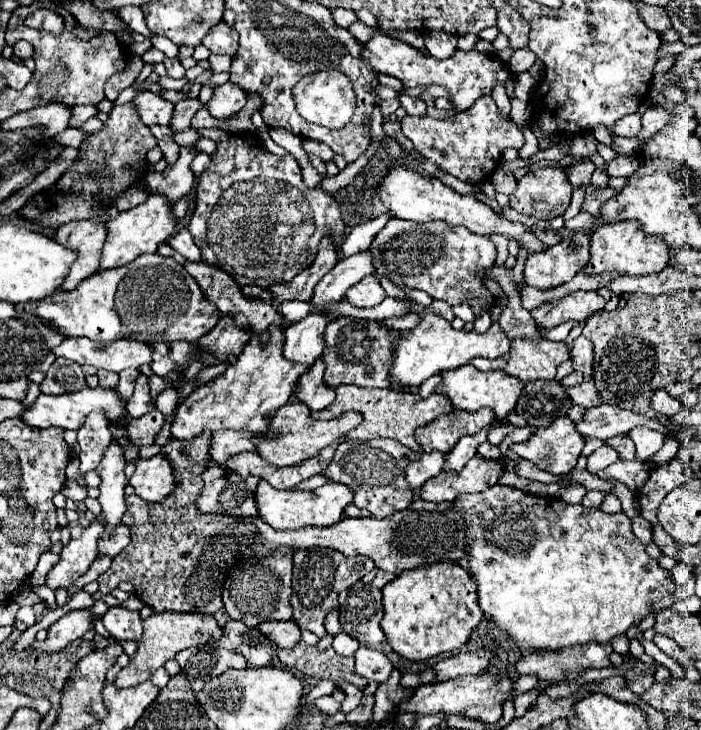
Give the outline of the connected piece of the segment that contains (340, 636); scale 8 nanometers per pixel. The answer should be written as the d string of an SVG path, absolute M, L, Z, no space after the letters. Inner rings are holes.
M341 632L334 636L334 649L336 649L336 653L340 653L340 655L354 655L354 651L358 649L358 641L354 639L354 637L350 637L350 635L346 635L346 633Z

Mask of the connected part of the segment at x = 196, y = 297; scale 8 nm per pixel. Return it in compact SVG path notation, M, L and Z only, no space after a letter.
M158 253L140 255L136 261L124 267L116 267L80 281L80 285L76 285L72 291L58 291L50 297L16 305L16 309L34 313L38 319L58 329L64 337L82 335L102 343L114 341L116 315L120 319L120 329L158 329L152 333L152 337L154 341L164 343L198 341L220 321L220 311L206 299L194 277L188 275L188 271L172 257L162 257Z

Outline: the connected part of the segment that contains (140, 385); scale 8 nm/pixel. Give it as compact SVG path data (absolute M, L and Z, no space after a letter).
M140 375L136 379L136 389L134 389L134 395L130 397L128 405L128 417L136 419L136 417L142 417L144 413L152 411L154 409L154 403L150 401L150 385L148 385L148 377Z

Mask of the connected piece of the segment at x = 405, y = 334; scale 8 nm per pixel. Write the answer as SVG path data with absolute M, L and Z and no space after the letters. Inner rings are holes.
M424 313L420 323L414 329L400 331L398 339L392 343L392 367L390 367L390 389L392 391L406 391L406 387L418 387L428 377L462 367L470 363L474 357L488 357L496 359L508 353L510 339L500 331L498 323L492 323L492 327L480 335L476 331L466 333L464 329L456 331L448 321L434 313Z

